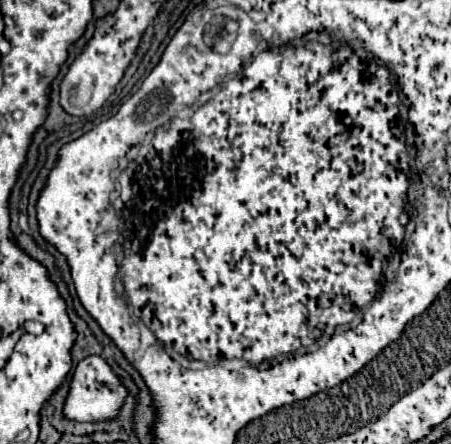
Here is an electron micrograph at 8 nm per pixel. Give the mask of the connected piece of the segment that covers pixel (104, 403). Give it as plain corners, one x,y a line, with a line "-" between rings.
88,356
74,370
70,394
68,394
66,406
64,406
64,416
78,420
78,422
114,420
120,414
124,400
126,400
126,386
122,384
122,378
118,374
114,374
110,364
102,356

